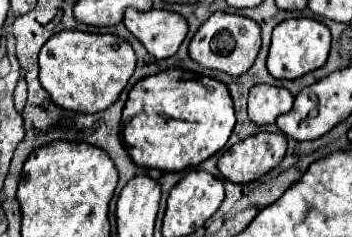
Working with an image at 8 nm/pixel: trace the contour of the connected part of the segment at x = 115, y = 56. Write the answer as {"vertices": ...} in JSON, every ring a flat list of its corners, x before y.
{"vertices":[[62,31,40,51,40,83,56,107,76,113,98,113,116,103,134,73,134,65,132,47,116,35]]}

